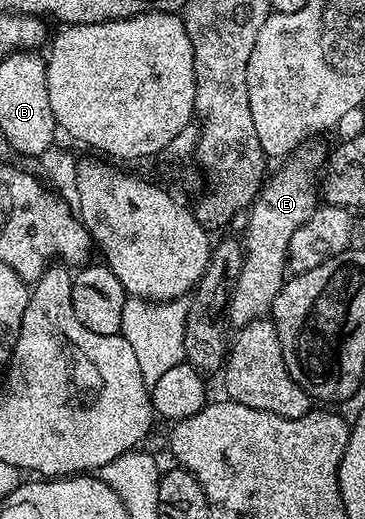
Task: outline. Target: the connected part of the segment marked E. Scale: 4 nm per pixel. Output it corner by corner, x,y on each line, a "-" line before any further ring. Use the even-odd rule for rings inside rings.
306,143
296,150
282,164
286,165
262,184
257,198
247,210
249,222
243,236
245,258
239,279
233,284
233,293
229,296
227,321
230,326
240,327
265,317
287,280
291,235
295,235
295,231
299,231
299,227
303,227
319,208
318,177
327,160
327,149
313,144

